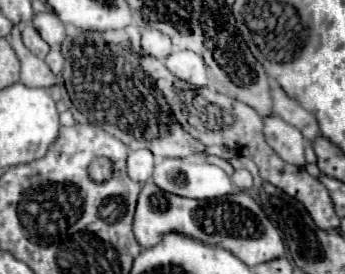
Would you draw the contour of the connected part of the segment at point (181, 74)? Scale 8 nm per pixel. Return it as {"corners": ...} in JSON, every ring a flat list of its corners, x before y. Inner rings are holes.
{"corners":[[175,50,165,58,165,66,181,80,193,84,193,86,205,86,207,84,207,70,199,56,195,56,191,50]]}

